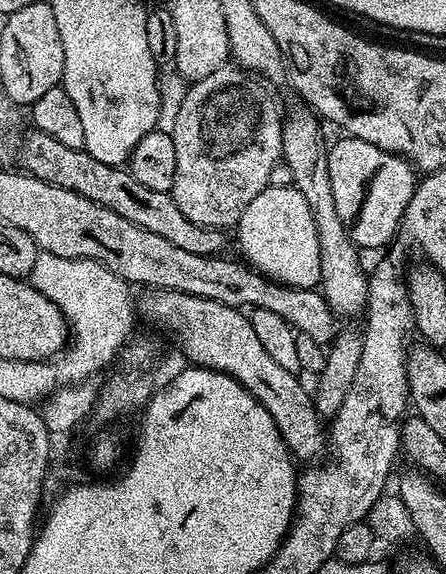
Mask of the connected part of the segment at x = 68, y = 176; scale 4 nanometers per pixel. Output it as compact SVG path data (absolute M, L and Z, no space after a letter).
M29 130L25 136L25 141L19 144L19 152L21 148L21 164L20 167L24 171L30 173L35 178L39 178L43 182L47 182L51 186L59 186L63 190L71 190L75 194L79 194L83 198L87 198L91 202L95 202L99 206L103 206L107 210L115 210L115 214L120 214L121 217L127 218L127 222L135 222L135 226L143 226L143 230L151 230L151 234L159 234L159 238L167 238L167 242L171 242L171 246L179 246L179 250L187 250L187 254L199 254L200 256L215 256L222 251L221 247L225 244L226 233L219 228L208 228L207 226L199 226L195 222L191 222L189 218L179 211L179 206L175 206L172 195L168 192L160 192L159 190L151 190L151 186L143 186L143 182L139 182L133 177L132 172L126 170L124 167L116 164L108 164L107 162L99 162L99 158L91 158L91 154L79 148L72 148L71 146L63 146L63 142L55 142L55 138L47 138L47 134L36 130Z

